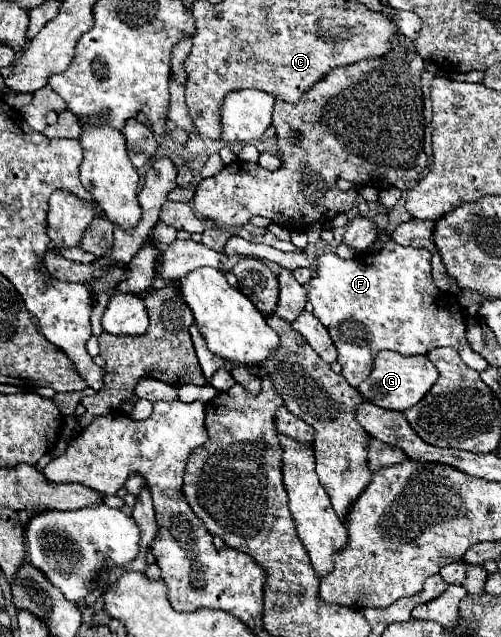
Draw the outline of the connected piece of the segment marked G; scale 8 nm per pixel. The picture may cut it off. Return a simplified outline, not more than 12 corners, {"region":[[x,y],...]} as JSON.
{"region":[[380,351],[358,385],[378,407],[406,411],[432,389],[426,355]]}

